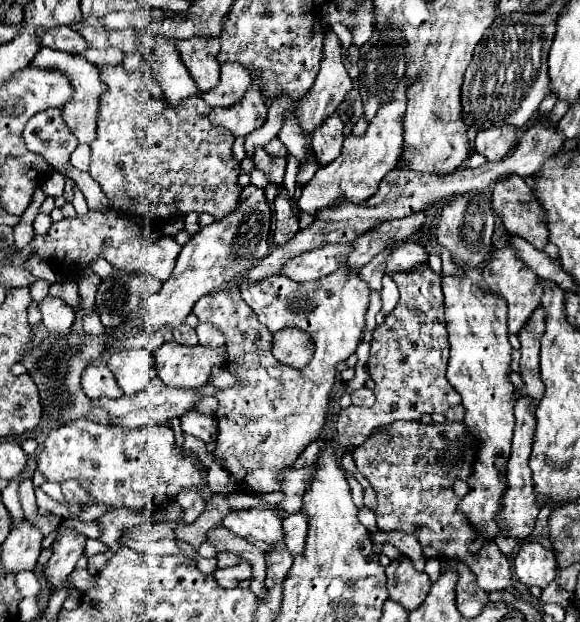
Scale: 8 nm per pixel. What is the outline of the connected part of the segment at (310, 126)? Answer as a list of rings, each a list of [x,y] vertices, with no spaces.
[[[327,31],[325,35],[325,57],[321,61],[321,71],[313,83],[313,89],[309,91],[309,95],[305,95],[305,99],[299,99],[297,107],[295,107],[295,117],[301,123],[301,131],[305,131],[305,137],[309,139],[309,151],[311,151],[311,133],[315,131],[315,127],[319,127],[329,115],[333,115],[339,107],[339,103],[345,99],[345,95],[353,89],[353,83],[349,79],[349,73],[341,61],[341,49],[337,45],[337,35],[333,31]]]

